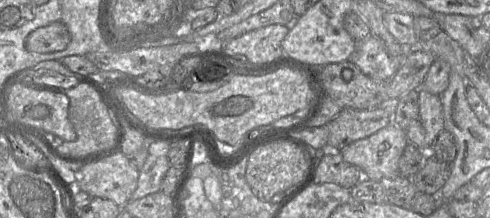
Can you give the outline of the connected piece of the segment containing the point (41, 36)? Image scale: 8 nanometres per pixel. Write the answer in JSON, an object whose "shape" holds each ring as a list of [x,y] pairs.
{"shape":[[[55,21],[32,31],[26,41],[26,49],[36,53],[52,53],[65,50],[71,41],[67,26]]]}

